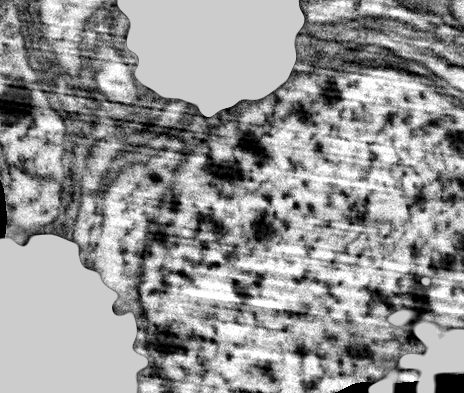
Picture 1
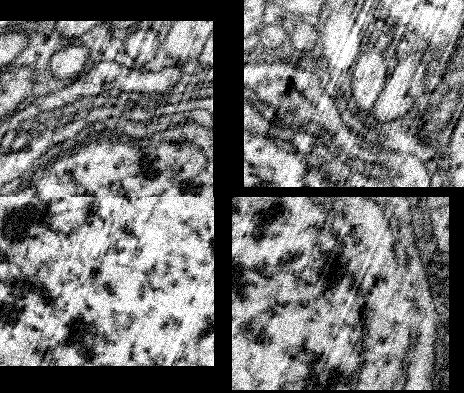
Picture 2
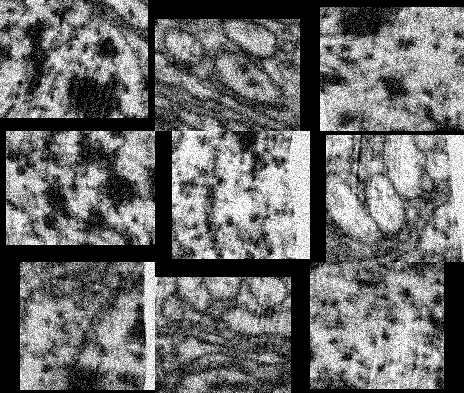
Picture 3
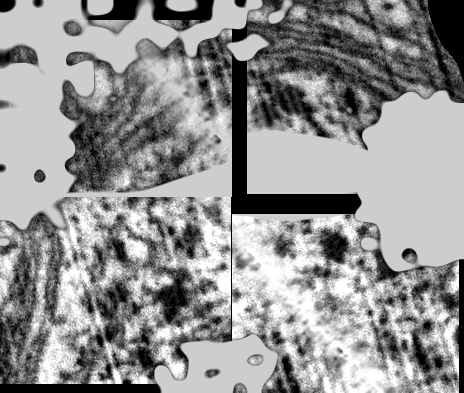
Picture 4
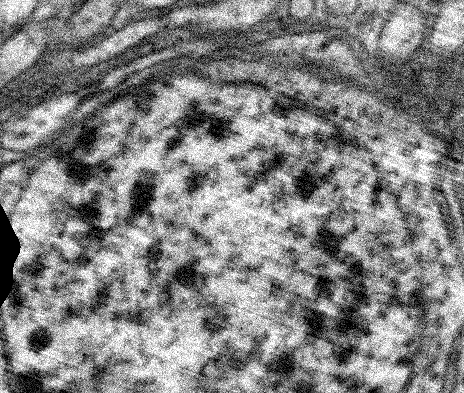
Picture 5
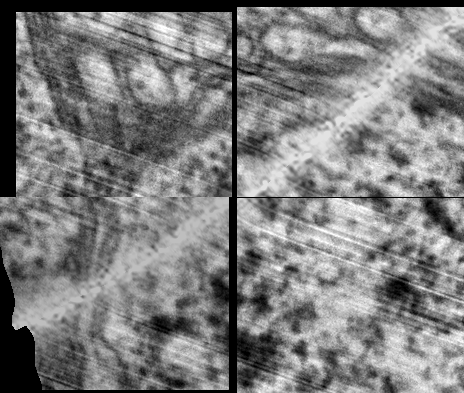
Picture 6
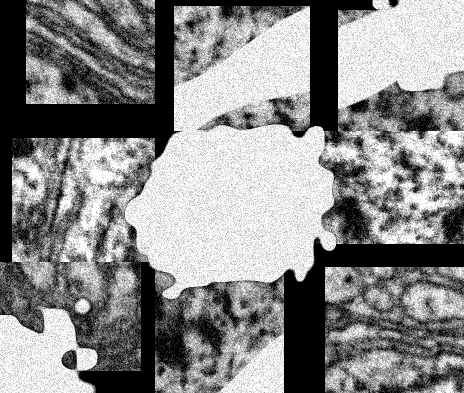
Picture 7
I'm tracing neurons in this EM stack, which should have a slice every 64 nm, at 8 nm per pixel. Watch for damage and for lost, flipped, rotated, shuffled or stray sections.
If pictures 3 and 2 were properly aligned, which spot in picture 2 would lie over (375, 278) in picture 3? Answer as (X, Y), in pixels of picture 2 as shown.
(185, 182)

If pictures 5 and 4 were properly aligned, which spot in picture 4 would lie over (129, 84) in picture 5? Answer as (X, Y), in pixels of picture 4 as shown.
(353, 72)

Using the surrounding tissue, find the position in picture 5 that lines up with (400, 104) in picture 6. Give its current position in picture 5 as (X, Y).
(167, 92)

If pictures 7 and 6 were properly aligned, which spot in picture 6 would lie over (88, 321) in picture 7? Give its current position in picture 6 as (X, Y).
(147, 110)

